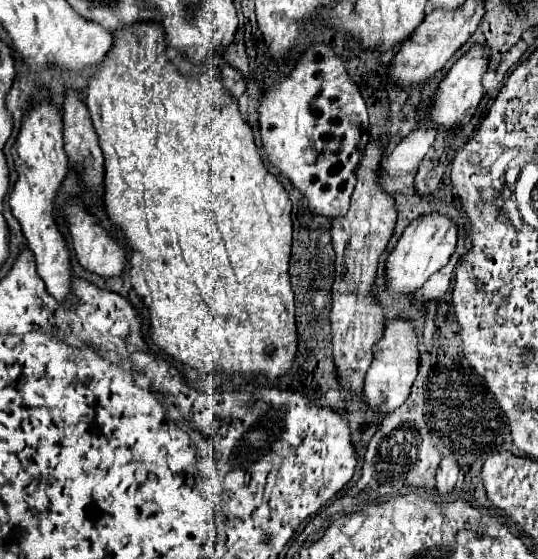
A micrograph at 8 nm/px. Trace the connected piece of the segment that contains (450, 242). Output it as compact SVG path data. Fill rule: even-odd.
M430 215L430 217L418 217L406 233L402 233L398 245L386 259L386 289L396 295L412 297L422 289L422 285L428 281L428 277L436 271L440 271L456 247L456 225L444 217L444 215Z

